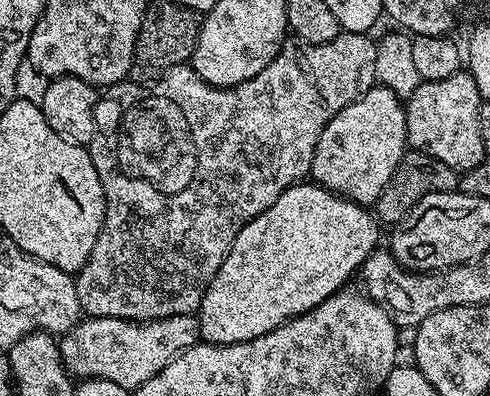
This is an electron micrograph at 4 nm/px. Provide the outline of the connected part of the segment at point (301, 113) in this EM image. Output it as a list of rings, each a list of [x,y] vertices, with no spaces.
[[[344,31],[334,41],[326,41],[322,45],[310,45],[299,41],[288,41],[281,46],[279,53],[250,81],[242,81],[237,87],[211,87],[188,63],[179,63],[155,83],[134,83],[125,81],[107,88],[97,98],[93,109],[96,132],[91,143],[87,144],[90,157],[94,161],[94,169],[98,169],[98,181],[102,181],[104,194],[104,224],[98,233],[98,241],[94,241],[94,249],[86,261],[86,265],[75,276],[76,292],[80,302],[80,310],[88,317],[114,317],[129,319],[135,323],[145,323],[155,319],[165,319],[175,315],[191,315],[199,312],[200,302],[214,281],[214,273],[222,269],[222,261],[230,253],[234,245],[234,237],[242,233],[244,226],[254,217],[258,217],[287,187],[301,182],[311,172],[314,161],[314,149],[318,145],[318,137],[322,137],[322,129],[338,112],[346,109],[358,97],[365,95],[377,82],[376,78],[376,44],[375,38],[368,33]]]

